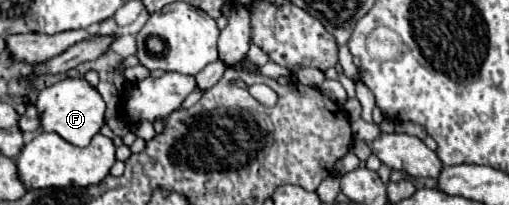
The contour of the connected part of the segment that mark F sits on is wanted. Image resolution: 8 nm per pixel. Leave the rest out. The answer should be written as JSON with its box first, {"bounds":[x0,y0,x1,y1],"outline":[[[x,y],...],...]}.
{"bounds":[35,78,105,148],"outline":[[[65,78],[45,90],[39,92],[39,98],[35,102],[35,108],[41,116],[41,130],[43,132],[55,132],[63,140],[85,148],[91,138],[99,132],[99,128],[105,124],[105,102],[101,94],[87,84],[83,78]]]}

